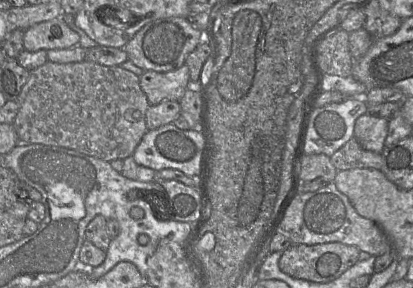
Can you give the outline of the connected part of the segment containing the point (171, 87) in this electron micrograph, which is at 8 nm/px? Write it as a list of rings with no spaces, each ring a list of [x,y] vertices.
[[[184,64],[169,72],[144,71],[139,81],[150,105],[168,100],[179,102],[190,83],[189,68]]]

